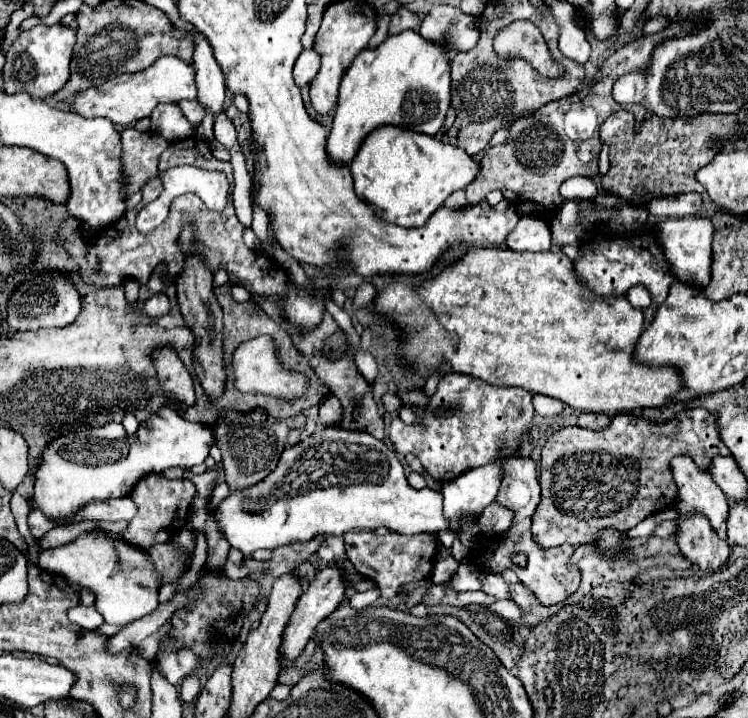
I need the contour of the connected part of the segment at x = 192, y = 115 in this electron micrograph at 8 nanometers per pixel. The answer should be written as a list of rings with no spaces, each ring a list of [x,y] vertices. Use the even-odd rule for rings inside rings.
[[[183,101],[179,107],[183,109],[185,117],[187,117],[187,119],[189,119],[189,121],[191,121],[195,127],[199,127],[199,123],[201,123],[201,119],[203,119],[203,113],[201,113],[201,109],[199,109],[197,105],[189,103],[189,101]]]

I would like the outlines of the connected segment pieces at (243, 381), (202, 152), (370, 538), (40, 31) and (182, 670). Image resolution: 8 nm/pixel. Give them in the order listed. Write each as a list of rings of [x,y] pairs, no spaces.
[[[257,337],[241,343],[233,351],[231,363],[233,363],[233,371],[235,371],[235,389],[245,395],[249,393],[249,395],[273,397],[277,401],[295,401],[305,395],[305,389],[309,385],[309,379],[303,373],[297,373],[279,361],[275,341],[268,341],[266,337]]]
[[[183,139],[183,141],[175,141],[171,143],[161,159],[159,159],[159,171],[163,173],[169,167],[175,165],[195,165],[195,167],[215,167],[219,171],[223,171],[227,175],[229,181],[233,181],[233,167],[229,161],[217,161],[211,151],[209,145],[201,139]]]
[[[347,532],[343,537],[345,537],[345,545],[347,545],[347,557],[353,563],[355,571],[361,573],[363,577],[373,579],[377,583],[383,599],[393,599],[405,583],[431,579],[433,561],[439,551],[437,537],[433,537],[433,535],[416,535],[407,538],[395,533],[377,536],[372,532]]]
[[[37,25],[23,31],[7,51],[7,63],[3,67],[7,93],[29,93],[35,99],[45,99],[57,93],[69,79],[69,63],[75,45],[75,31],[65,25]]]
[[[187,647],[177,649],[177,651],[163,651],[163,649],[159,649],[155,661],[157,661],[159,673],[171,685],[181,685],[181,681],[185,677],[189,677],[197,667],[203,667],[203,663],[205,663],[199,655],[195,655]]]

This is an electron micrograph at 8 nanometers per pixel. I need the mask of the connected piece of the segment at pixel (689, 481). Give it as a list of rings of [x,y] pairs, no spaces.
[[[673,457],[673,473],[679,487],[679,515],[699,513],[709,519],[713,531],[719,531],[729,517],[729,503],[709,473],[697,469],[689,457]]]

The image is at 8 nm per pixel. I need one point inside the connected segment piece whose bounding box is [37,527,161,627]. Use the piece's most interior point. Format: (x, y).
(125, 583)

